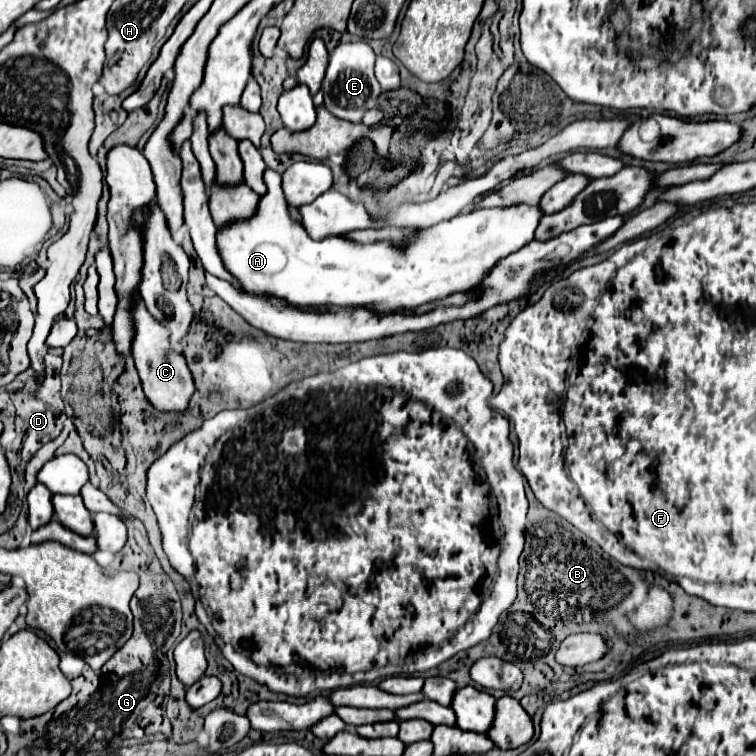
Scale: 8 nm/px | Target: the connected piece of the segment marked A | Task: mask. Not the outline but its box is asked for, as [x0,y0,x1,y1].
[217,168,545,312]

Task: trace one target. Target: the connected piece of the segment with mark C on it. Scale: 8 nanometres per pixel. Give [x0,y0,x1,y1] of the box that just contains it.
[131,296,195,412]

